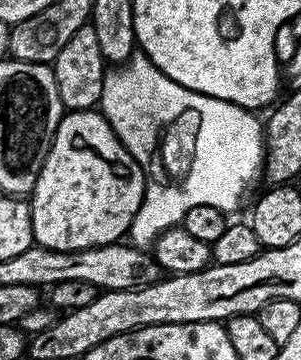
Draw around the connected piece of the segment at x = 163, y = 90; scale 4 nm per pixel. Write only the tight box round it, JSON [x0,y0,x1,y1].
[98,52,266,248]

